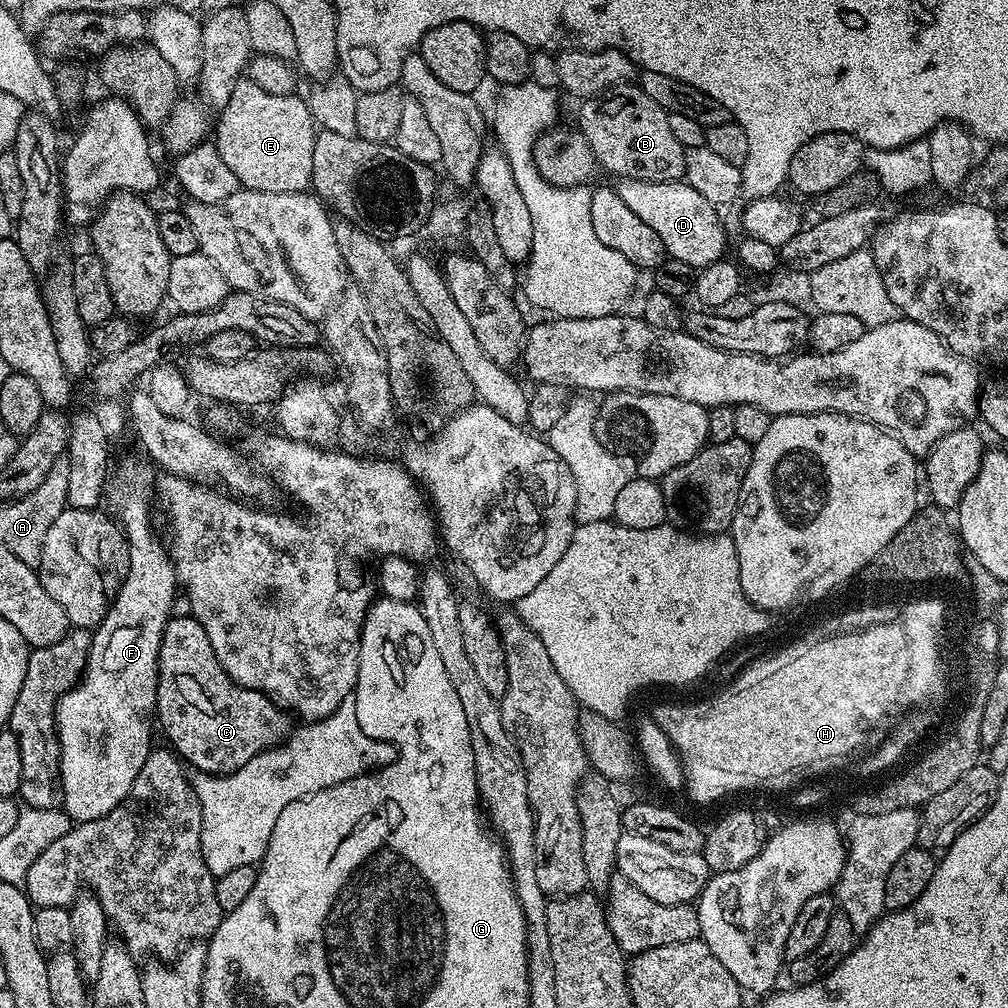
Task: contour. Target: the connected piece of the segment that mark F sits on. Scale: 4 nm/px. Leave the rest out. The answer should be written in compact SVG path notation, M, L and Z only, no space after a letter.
M128 460L120 468L120 480L113 479L110 487L106 492L106 504L116 511L115 519L118 521L119 527L122 529L124 536L127 539L128 550L128 569L126 575L120 584L119 590L114 595L111 601L108 613L104 615L104 621L96 625L92 632L92 645L90 646L90 654L88 661L84 667L84 674L80 677L80 683L67 692L65 696L61 696L60 701L56 703L56 737L60 743L60 790L62 793L62 811L68 816L68 819L76 824L85 824L91 820L102 818L106 814L110 814L110 810L114 810L125 798L130 794L130 790L134 786L134 778L138 778L138 770L142 770L142 762L146 762L146 758L151 754L154 747L152 741L152 724L154 728L154 713L156 711L156 699L158 698L158 654L162 646L162 634L164 628L168 624L170 617L173 615L172 603L176 600L176 592L178 596L178 581L176 579L176 568L172 564L172 558L167 547L160 545L160 540L156 537L156 532L152 529L152 508L154 512L154 475L140 460Z

